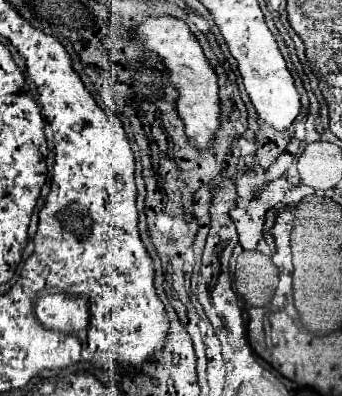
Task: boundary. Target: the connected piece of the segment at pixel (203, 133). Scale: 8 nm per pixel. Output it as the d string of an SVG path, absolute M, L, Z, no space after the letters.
M163 16L163 18L147 18L145 24L133 30L133 40L141 42L145 48L157 52L169 74L175 76L175 88L179 90L177 112L185 122L187 136L195 142L197 148L207 148L209 138L219 130L219 94L217 94L217 76L209 68L205 54L197 42L197 38L189 32L189 26L181 20Z

